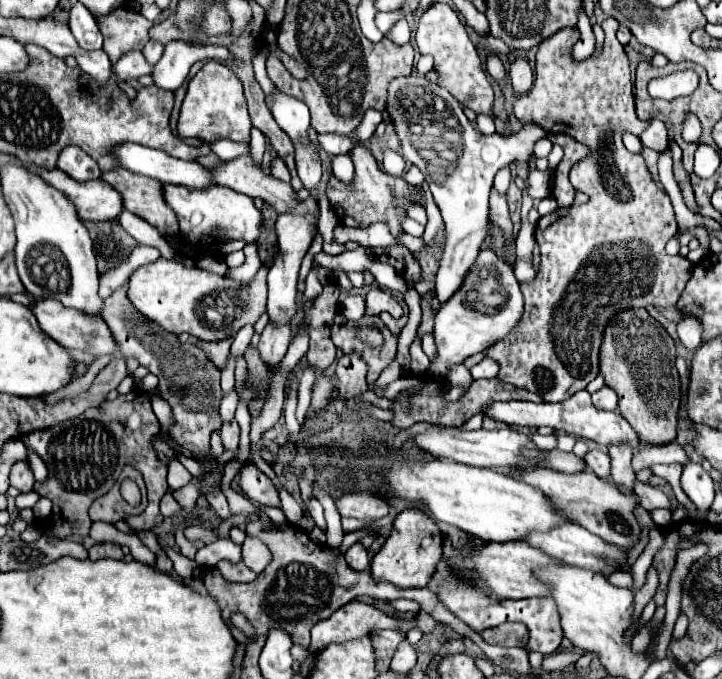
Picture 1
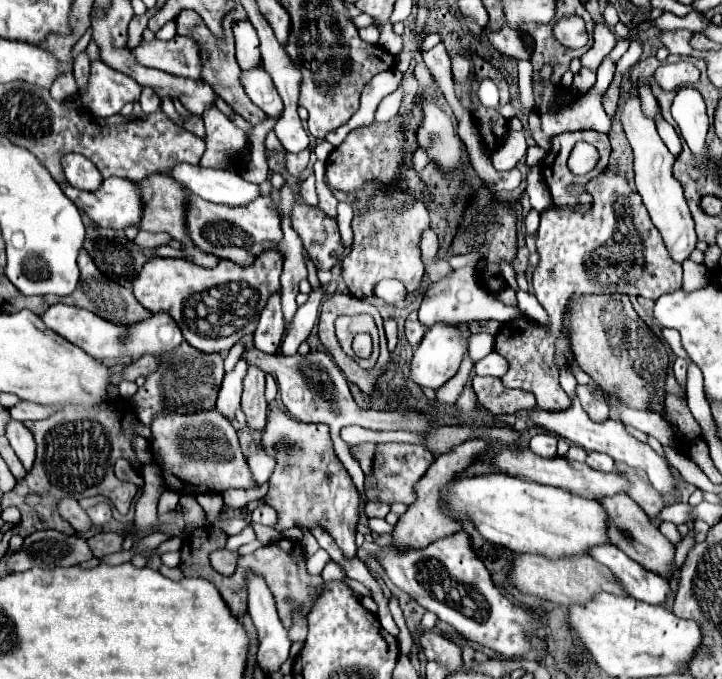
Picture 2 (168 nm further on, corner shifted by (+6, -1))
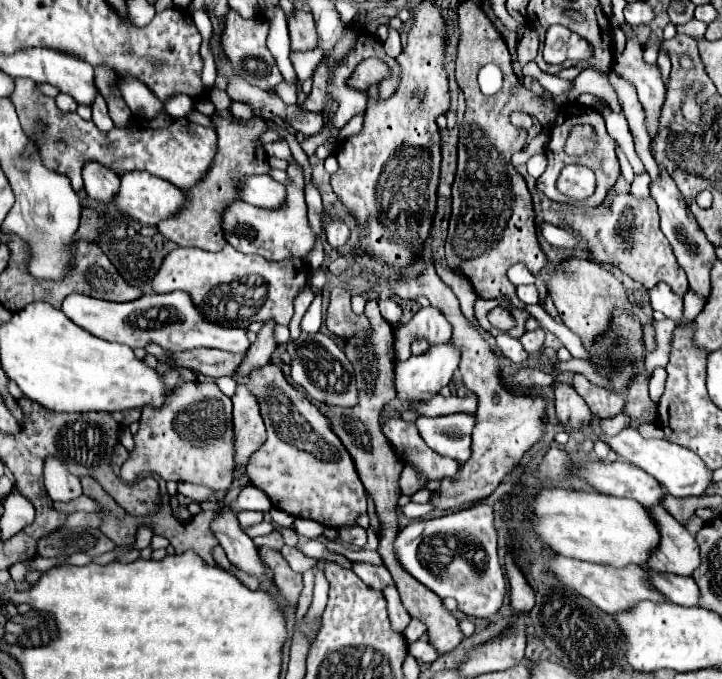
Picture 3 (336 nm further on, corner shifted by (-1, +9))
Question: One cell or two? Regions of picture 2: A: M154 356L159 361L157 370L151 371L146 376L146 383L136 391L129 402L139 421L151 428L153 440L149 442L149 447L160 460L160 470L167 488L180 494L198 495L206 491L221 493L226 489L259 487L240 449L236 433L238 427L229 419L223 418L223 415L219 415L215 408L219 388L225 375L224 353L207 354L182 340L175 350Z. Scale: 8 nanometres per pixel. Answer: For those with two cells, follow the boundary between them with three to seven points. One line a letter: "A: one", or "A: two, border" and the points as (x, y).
A: two, border (215, 408), (182, 414), (159, 413), (151, 420), (151, 427)

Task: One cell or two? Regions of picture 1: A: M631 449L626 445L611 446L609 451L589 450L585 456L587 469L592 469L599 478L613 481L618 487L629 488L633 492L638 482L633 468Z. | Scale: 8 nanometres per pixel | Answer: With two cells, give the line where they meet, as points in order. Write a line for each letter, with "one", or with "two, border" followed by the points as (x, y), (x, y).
A: two, border (609, 451), (610, 465), (610, 479)

